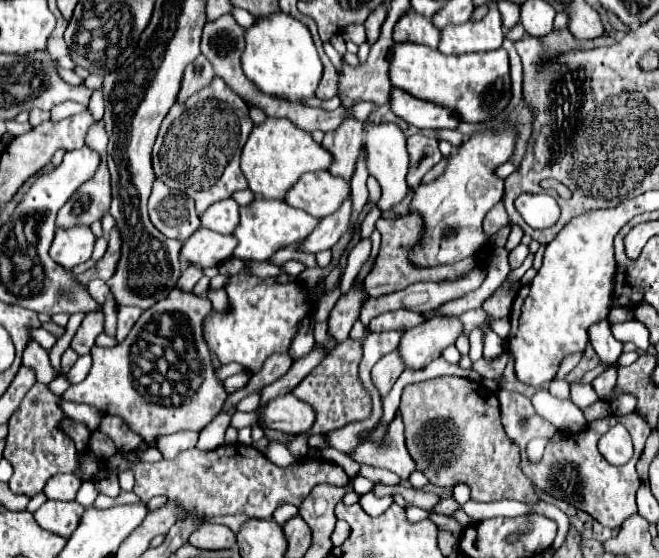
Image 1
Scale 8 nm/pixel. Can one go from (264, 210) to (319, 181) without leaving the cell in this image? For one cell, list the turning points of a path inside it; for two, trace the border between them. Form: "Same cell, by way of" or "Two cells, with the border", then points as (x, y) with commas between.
Two cells, with the border (285, 200), (285, 203), (288, 203), (291, 207), (307, 211), (309, 215), (320, 218)

